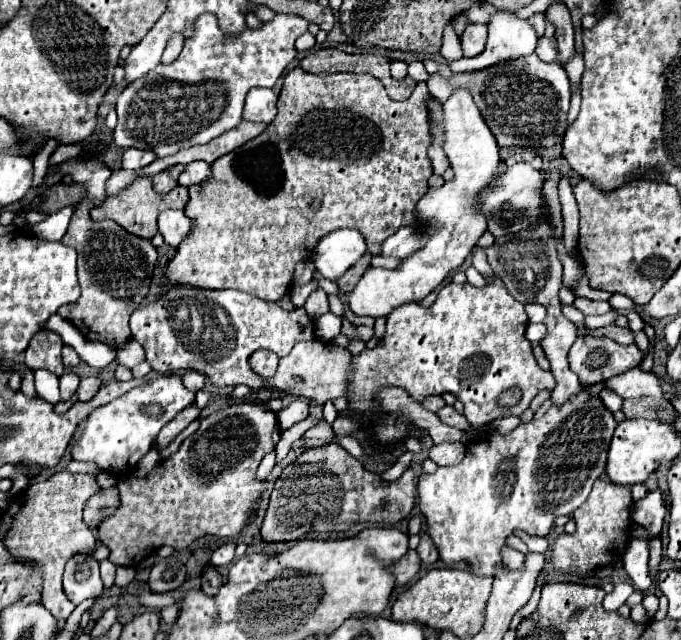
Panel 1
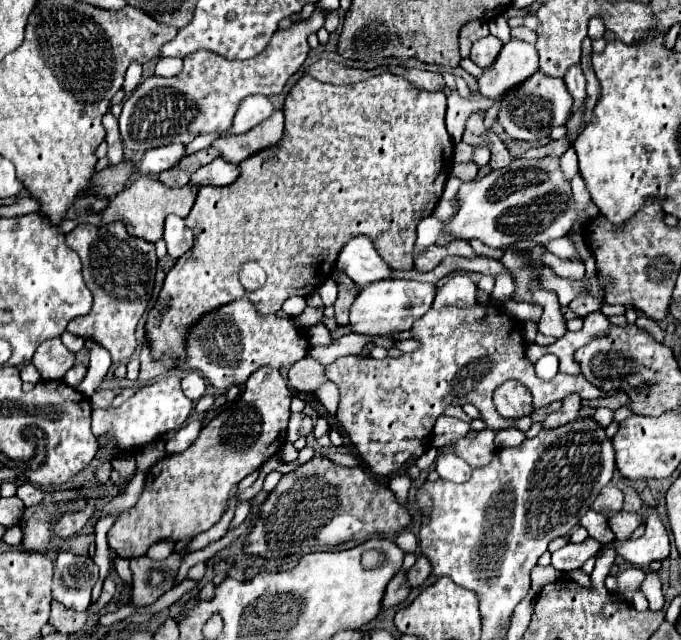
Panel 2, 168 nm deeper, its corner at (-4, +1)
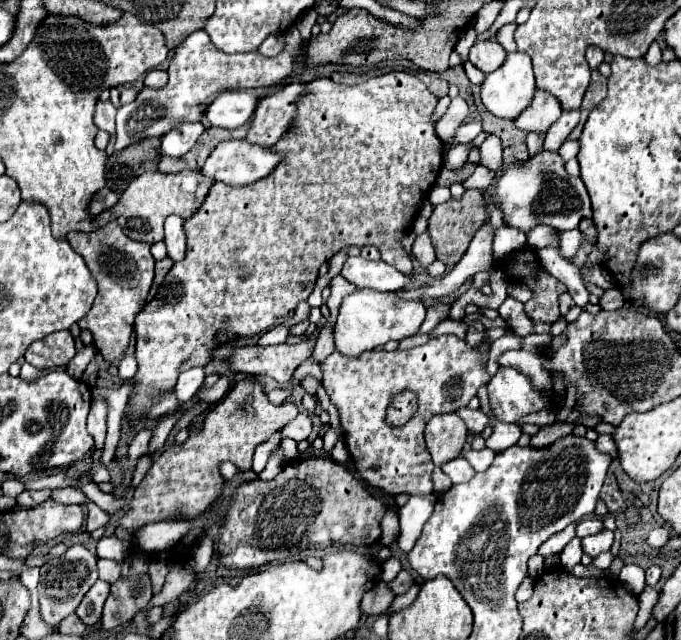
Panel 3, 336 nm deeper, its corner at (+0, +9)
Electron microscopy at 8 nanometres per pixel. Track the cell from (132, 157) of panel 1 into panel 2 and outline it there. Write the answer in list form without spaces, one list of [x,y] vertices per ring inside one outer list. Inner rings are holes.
[[[170,143],[164,147],[156,147],[156,149],[144,153],[144,157],[136,163],[136,171],[142,175],[156,177],[158,173],[178,165],[180,159],[184,157],[184,153],[186,153],[184,143]]]

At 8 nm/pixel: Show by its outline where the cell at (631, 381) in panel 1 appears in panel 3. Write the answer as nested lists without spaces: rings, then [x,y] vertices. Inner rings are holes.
[[[440,335],[420,347],[408,349],[408,351],[364,351],[364,355],[358,355],[358,359],[348,359],[346,355],[340,355],[334,351],[328,355],[322,363],[322,385],[332,401],[332,405],[338,409],[340,425],[344,431],[344,441],[348,451],[352,453],[352,459],[356,461],[358,473],[374,487],[398,495],[398,493],[410,493],[410,495],[426,495],[432,493],[432,481],[430,473],[434,469],[434,463],[426,447],[424,429],[432,415],[438,413],[452,413],[460,407],[466,407],[472,397],[476,397],[478,389],[484,387],[490,381],[490,373],[486,365],[482,363],[480,349],[474,349],[466,343],[466,339],[460,339],[456,335]],[[402,391],[416,393],[418,409],[408,419],[408,423],[400,427],[392,427],[386,421],[386,409],[394,395],[400,395]]]

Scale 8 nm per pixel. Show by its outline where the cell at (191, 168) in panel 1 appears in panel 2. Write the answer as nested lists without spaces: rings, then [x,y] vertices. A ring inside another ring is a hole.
[[[218,157],[216,161],[200,167],[190,183],[196,183],[196,185],[218,185],[218,187],[226,187],[226,185],[232,185],[236,179],[240,177],[240,169],[236,163],[230,163],[222,157]]]

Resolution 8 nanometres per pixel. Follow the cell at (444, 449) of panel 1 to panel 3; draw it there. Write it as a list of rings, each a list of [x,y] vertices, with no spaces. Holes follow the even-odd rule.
[[[458,455],[456,459],[444,463],[442,471],[452,479],[452,483],[464,483],[464,481],[468,481],[468,479],[474,477],[472,465],[462,455]]]

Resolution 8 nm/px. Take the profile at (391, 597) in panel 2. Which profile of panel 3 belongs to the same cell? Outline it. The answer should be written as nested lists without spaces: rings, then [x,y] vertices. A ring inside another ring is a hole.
[[[380,581],[374,589],[370,589],[370,591],[364,595],[360,607],[362,607],[362,611],[368,613],[368,615],[380,615],[380,613],[384,613],[384,611],[392,605],[394,597],[396,597],[396,595],[394,595],[392,589],[388,587],[388,583]]]

